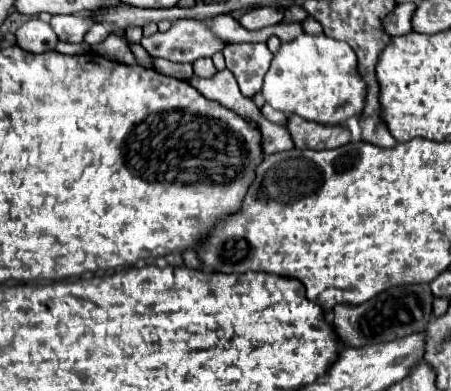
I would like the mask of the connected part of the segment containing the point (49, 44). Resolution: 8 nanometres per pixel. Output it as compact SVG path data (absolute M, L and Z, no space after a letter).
M31 19L17 29L17 45L31 53L53 51L59 43L53 27L41 19Z

